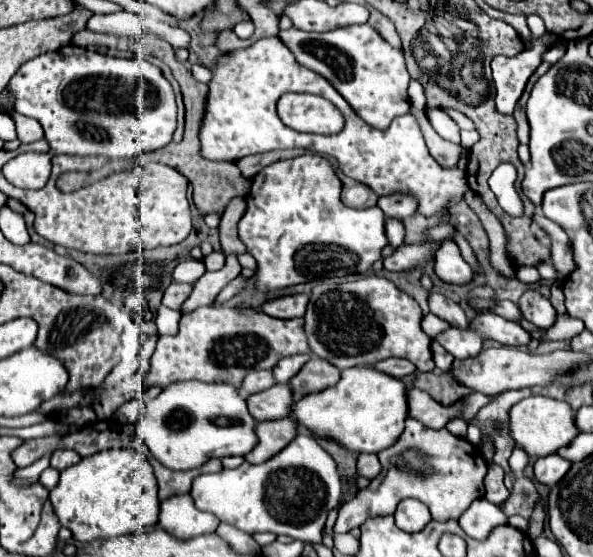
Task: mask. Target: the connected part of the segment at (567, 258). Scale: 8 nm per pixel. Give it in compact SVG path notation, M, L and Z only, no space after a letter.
M539 211L533 215L533 221L543 229L547 231L547 235L551 237L551 263L555 267L555 271L561 275L561 277L567 277L573 269L573 251L571 251L571 245L569 245L569 237L565 235L565 231L553 223L551 219L545 219L545 215Z

